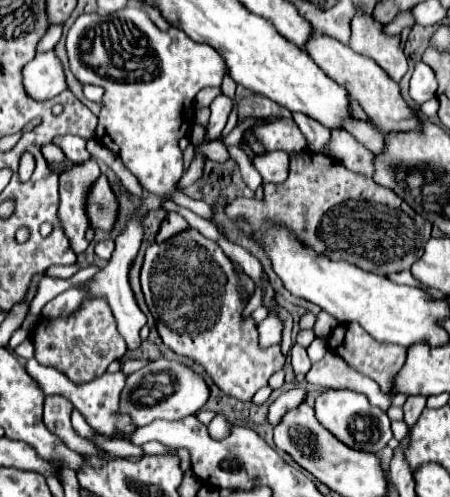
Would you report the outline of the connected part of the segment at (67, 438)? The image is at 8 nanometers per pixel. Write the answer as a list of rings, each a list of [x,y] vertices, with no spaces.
[[[47,395],[45,409],[43,409],[43,421],[45,421],[47,429],[51,433],[55,433],[75,453],[103,455],[105,459],[113,459],[113,455],[99,451],[93,443],[75,435],[75,431],[71,427],[71,411],[73,411],[73,403],[69,399],[65,399],[63,395]]]

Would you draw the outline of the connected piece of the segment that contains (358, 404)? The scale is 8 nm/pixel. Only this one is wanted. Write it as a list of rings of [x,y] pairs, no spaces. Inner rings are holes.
[[[349,389],[323,391],[315,399],[315,417],[331,435],[335,435],[341,443],[345,443],[347,447],[357,449],[357,451],[379,453],[389,443],[389,439],[393,437],[391,421],[387,417],[387,413],[381,411],[379,407],[373,407],[365,399],[365,395],[349,391]]]

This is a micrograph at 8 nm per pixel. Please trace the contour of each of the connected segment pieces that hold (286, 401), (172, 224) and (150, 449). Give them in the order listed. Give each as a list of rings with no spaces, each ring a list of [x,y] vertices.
[[[297,387],[297,389],[291,389],[291,391],[287,391],[287,393],[281,393],[271,405],[269,405],[269,411],[267,411],[267,421],[271,423],[271,425],[277,425],[279,421],[281,421],[281,417],[289,411],[289,409],[293,409],[293,407],[297,407],[301,401],[303,401],[303,397],[305,397],[305,389],[301,389],[301,387]]]
[[[167,213],[161,223],[160,230],[155,238],[157,243],[163,243],[163,241],[169,239],[169,235],[177,235],[179,231],[185,231],[189,227],[187,221],[179,213]]]
[[[149,441],[149,443],[145,443],[143,449],[145,449],[145,453],[149,453],[149,455],[161,455],[161,453],[175,455],[175,453],[177,453],[175,449],[167,447],[167,445],[161,445],[161,443],[157,443],[157,441]]]

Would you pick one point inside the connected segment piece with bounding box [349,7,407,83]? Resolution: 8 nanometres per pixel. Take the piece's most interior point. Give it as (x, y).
(367, 36)

